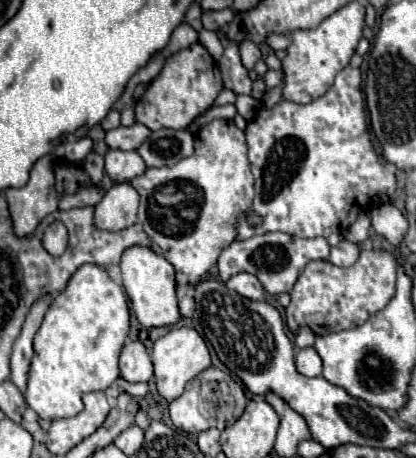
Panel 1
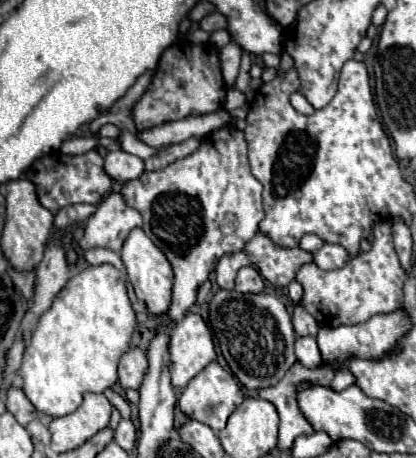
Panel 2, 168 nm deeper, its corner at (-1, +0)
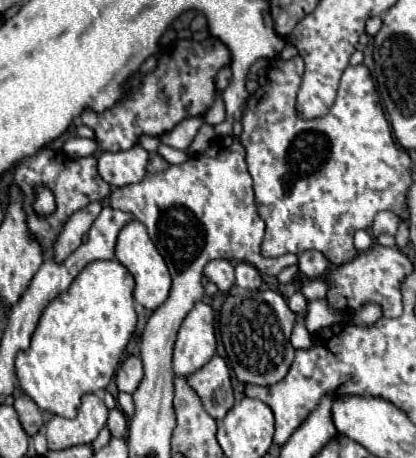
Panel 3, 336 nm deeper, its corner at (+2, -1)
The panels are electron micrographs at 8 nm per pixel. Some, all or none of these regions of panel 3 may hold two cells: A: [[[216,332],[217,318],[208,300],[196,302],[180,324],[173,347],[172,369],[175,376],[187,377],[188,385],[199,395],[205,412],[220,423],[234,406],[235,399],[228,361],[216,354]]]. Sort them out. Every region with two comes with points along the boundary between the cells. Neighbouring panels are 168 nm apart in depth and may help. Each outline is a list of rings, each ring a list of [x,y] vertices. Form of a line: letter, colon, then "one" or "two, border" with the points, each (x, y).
A: two, border (215, 353), (206, 364), (203, 364), (186, 376)

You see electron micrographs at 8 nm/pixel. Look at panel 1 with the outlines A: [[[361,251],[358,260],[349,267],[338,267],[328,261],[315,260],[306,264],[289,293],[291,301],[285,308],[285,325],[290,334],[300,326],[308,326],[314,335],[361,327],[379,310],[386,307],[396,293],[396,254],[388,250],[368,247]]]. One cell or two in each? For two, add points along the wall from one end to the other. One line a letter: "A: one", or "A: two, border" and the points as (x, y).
A: one

